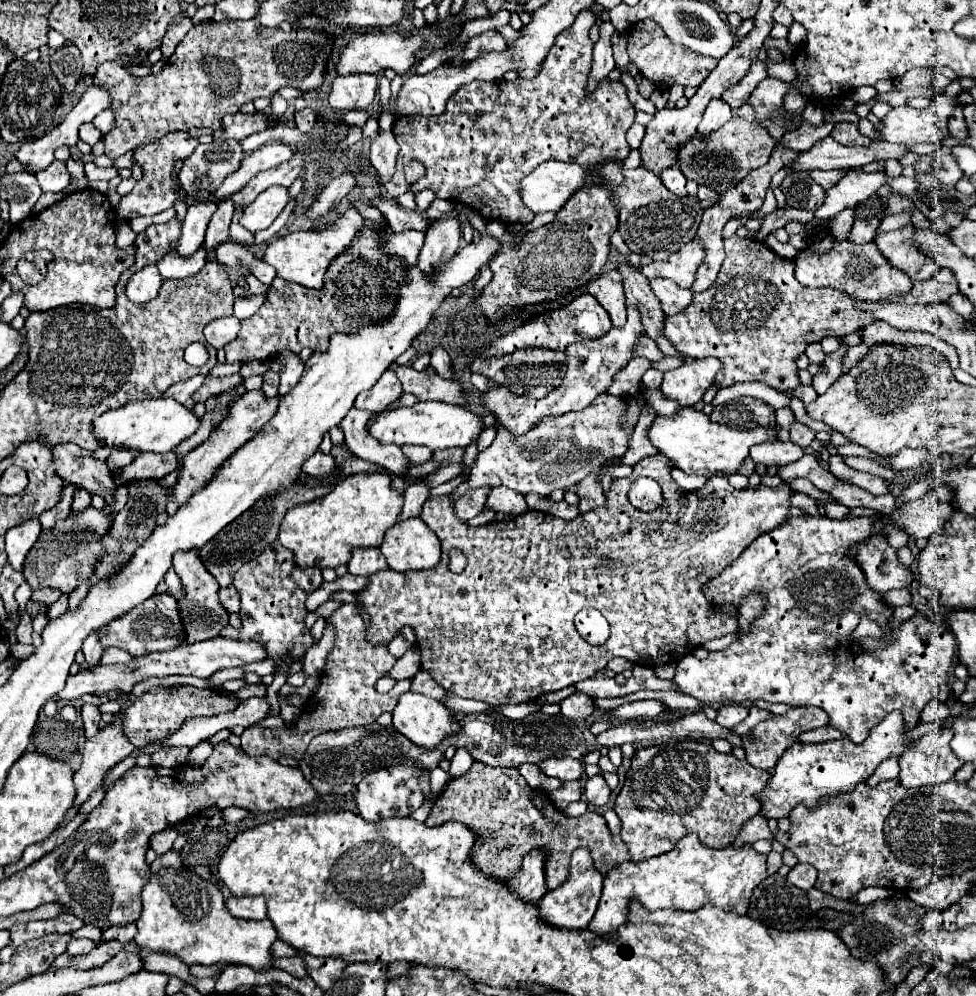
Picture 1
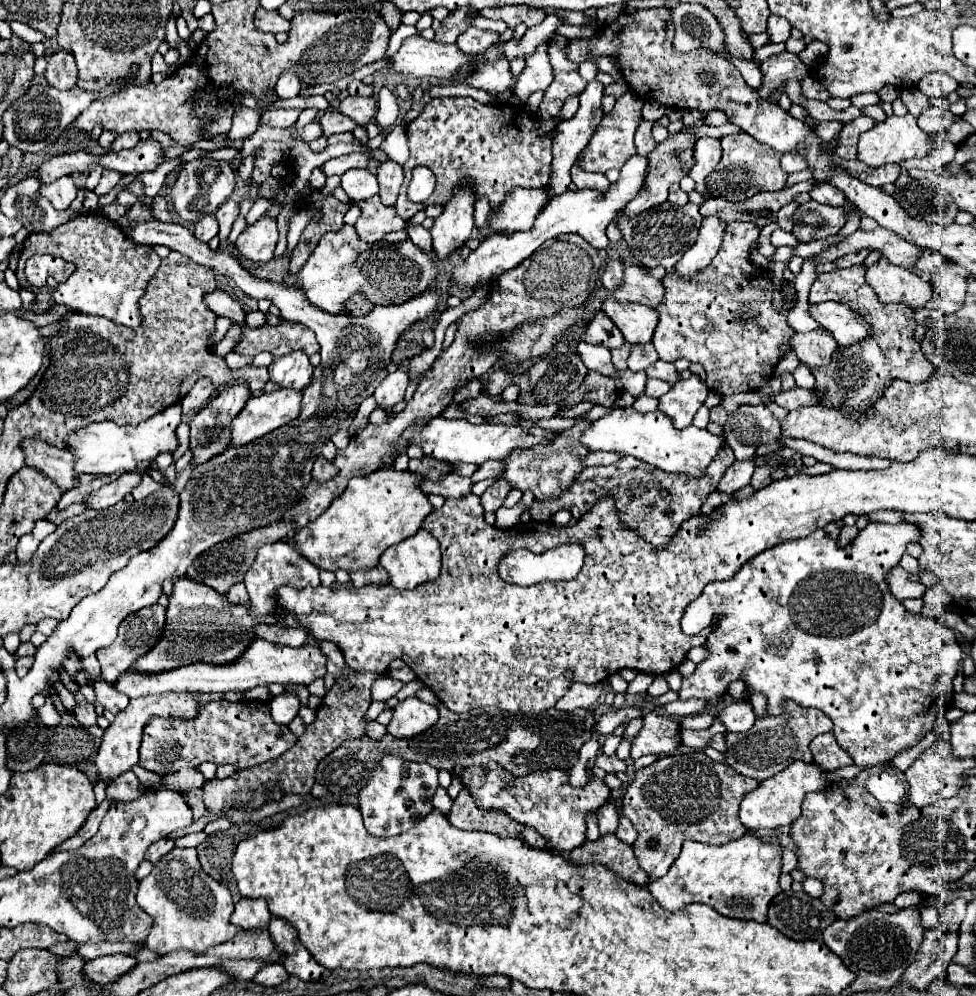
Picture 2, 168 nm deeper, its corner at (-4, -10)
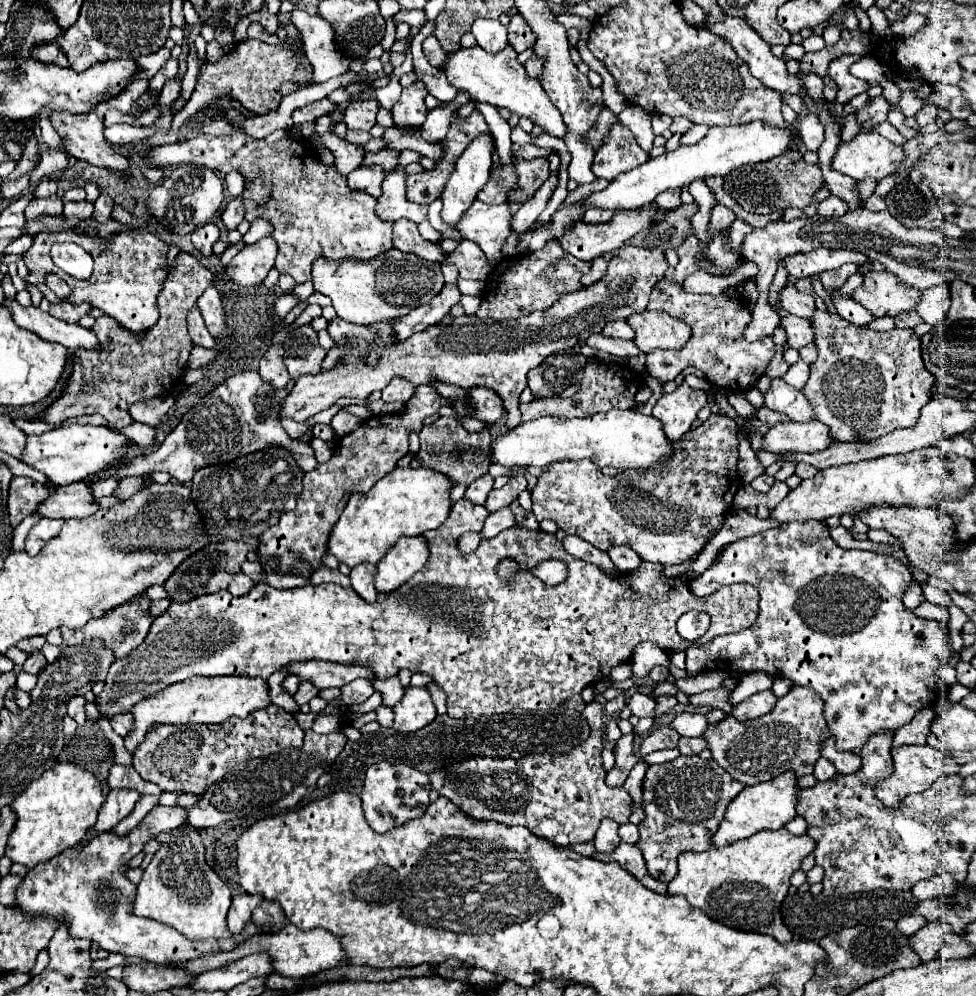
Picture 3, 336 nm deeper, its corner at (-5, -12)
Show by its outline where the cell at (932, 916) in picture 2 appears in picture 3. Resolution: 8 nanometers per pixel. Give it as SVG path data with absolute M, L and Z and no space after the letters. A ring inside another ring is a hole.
M908 914L908 916L904 916L904 918L900 918L900 920L896 922L896 928L898 928L904 936L912 936L912 932L916 932L916 930L922 928L922 926L926 926L926 920L924 920L922 916L918 916L918 914Z

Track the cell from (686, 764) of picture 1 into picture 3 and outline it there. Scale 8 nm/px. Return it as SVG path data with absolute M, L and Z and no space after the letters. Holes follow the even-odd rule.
M678 756L672 762L650 766L648 772L646 772L646 778L644 778L646 820L638 826L640 828L638 848L644 854L650 876L668 884L674 876L676 858L682 852L704 852L704 850L708 850L712 846L710 836L716 832L720 820L724 818L728 804L740 794L742 788L744 788L744 784L738 784L738 780L732 780L732 776L726 770L718 768L718 764L714 764L714 760L702 760L698 756Z

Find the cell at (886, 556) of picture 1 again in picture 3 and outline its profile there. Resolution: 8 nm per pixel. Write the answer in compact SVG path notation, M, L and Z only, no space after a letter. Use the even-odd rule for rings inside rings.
M918 584L910 586L910 588L908 588L908 592L906 592L906 596L904 596L904 606L906 606L908 610L914 610L914 608L916 608L916 606L920 606L922 602L924 602L922 588L920 588Z

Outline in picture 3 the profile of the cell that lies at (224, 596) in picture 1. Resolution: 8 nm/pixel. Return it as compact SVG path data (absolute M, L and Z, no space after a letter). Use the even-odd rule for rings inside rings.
M236 574L234 576L234 580L232 580L232 584L228 586L228 592L232 594L232 596L244 596L246 592L250 592L250 588L254 586L254 582L246 576L246 574Z

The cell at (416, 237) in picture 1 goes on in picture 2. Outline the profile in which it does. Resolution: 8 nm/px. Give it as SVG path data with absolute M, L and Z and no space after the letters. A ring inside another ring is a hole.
M345 224L341 232L325 234L307 258L305 266L295 274L287 272L283 282L301 286L307 300L319 310L325 310L329 314L341 314L343 302L357 290L363 290L371 302L381 306L401 304L407 298L421 294L425 288L429 288L435 278L437 264L409 238L399 244L389 244L387 240L371 244L359 238L353 224Z

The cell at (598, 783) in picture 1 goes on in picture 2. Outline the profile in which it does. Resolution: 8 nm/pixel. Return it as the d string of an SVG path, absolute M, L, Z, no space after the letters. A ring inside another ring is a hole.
M607 802L605 806L601 806L601 808L597 810L597 816L599 816L599 832L601 832L601 834L615 832L619 814L617 814L617 808L615 808L613 802Z

